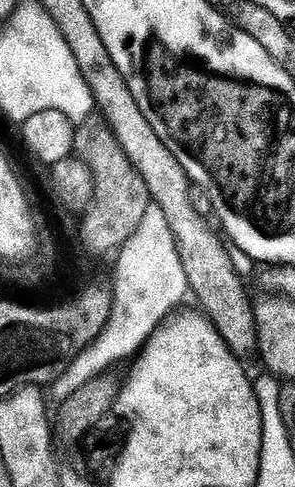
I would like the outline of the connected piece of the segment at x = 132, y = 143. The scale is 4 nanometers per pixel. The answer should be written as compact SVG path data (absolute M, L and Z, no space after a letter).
M90 22L61 23L59 27L61 34L65 36L65 40L67 40L70 48L74 52L74 56L83 72L84 80L86 80L91 92L93 92L99 113L101 114L102 112L103 116L108 120L106 122L107 127L113 132L115 138L123 143L125 154L133 164L134 169L137 170L138 174L145 180L145 183L148 184L150 195L153 196L155 203L167 216L169 227L174 232L179 249L185 260L193 297L195 298L196 296L198 298L207 312L205 315L209 318L209 321L214 323L218 334L229 344L230 349L239 356L245 356L245 354L250 353L256 346L256 318L254 316L252 302L226 248L227 243L220 234L218 236L212 230L211 226L202 218L201 214L192 204L192 198L190 196L192 183L185 162L178 157L175 149L171 145L169 147L160 138L157 130L152 126L150 122L151 117L147 114L145 107L143 106L142 108L140 106L130 88L132 86L131 81L120 72L118 66L114 63L105 48L99 29L95 29Z

